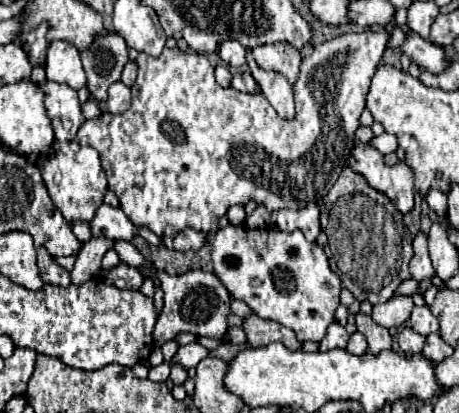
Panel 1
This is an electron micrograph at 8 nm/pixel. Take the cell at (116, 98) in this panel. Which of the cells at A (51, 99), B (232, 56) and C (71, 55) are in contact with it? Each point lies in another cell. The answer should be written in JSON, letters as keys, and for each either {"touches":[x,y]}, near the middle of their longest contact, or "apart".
{"A":"apart","B":"apart","C":"apart"}

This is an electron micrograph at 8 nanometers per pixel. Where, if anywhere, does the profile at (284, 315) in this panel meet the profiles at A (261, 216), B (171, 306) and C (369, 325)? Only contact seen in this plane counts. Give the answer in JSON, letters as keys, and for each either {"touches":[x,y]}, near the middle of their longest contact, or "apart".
{"A":{"touches":[255,228]},"B":{"touches":[222,283]},"C":"apart"}

